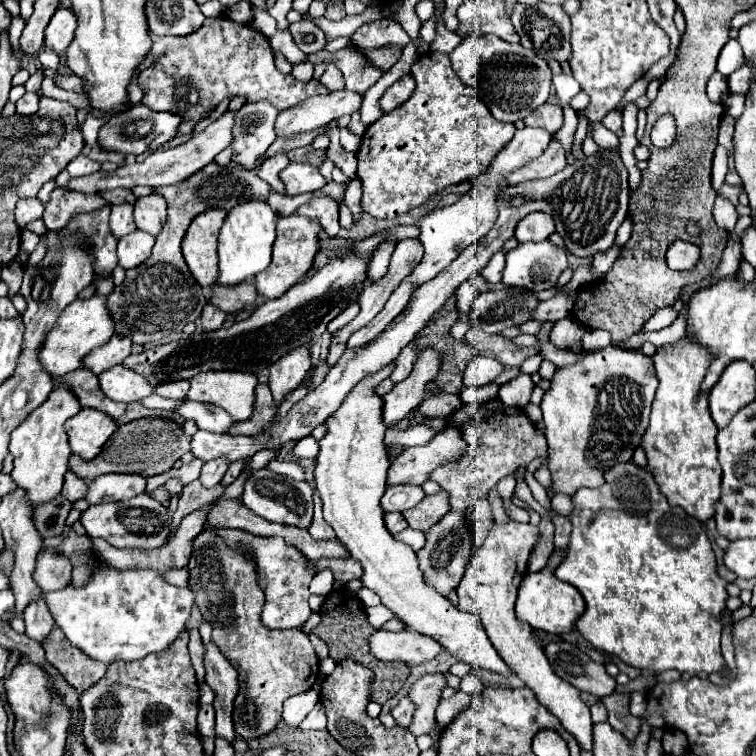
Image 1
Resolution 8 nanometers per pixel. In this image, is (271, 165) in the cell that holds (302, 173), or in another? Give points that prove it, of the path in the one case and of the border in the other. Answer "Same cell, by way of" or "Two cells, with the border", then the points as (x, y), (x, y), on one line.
Two cells, with the border (283, 194), (284, 185), (282, 184), (279, 175), (280, 172), (284, 168), (286, 168), (288, 164), (290, 164), (291, 161)

